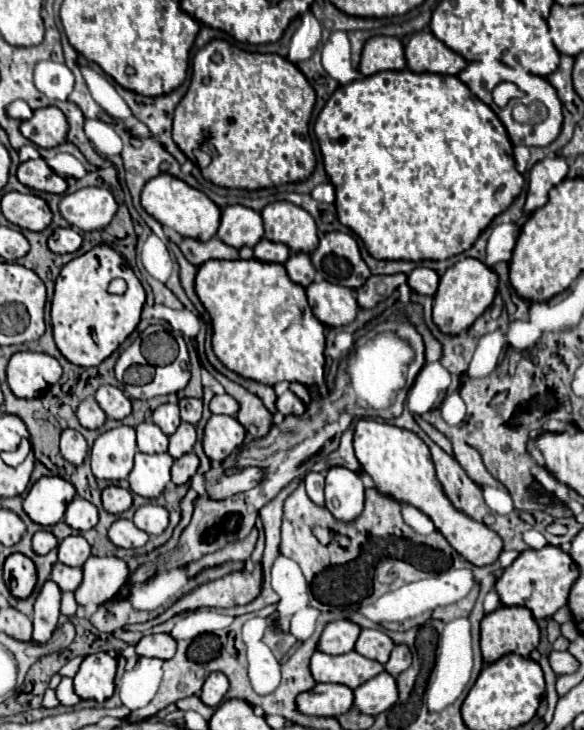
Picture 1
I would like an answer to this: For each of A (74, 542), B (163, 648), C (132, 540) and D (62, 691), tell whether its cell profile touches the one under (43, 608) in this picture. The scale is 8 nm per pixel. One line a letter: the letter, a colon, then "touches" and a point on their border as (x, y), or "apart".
A: apart
B: apart
C: apart
D: apart

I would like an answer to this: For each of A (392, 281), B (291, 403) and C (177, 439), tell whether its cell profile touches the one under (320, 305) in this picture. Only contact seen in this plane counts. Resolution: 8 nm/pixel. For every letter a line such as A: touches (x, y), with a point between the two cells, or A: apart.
A: touches (356, 300)
B: apart
C: apart

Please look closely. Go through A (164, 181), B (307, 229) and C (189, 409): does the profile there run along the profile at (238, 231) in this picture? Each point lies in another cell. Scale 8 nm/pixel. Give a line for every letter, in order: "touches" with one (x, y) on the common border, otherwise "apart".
A: touches (219, 222)
B: touches (262, 224)
C: apart

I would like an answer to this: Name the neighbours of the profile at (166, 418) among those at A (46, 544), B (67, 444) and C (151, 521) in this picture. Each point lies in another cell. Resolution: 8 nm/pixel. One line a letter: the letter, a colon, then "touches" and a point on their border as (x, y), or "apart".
A: apart
B: apart
C: apart

